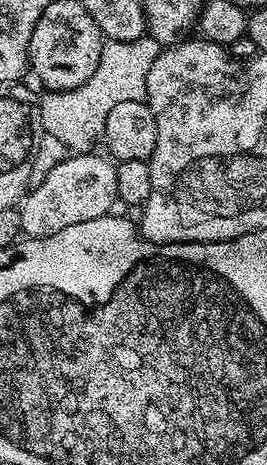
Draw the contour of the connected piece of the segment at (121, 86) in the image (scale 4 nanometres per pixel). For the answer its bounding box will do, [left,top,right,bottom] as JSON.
[38,35,160,154]

